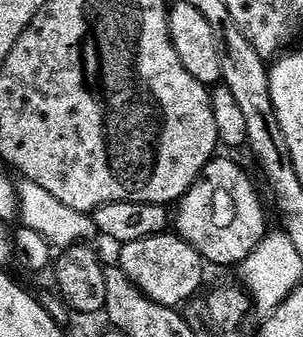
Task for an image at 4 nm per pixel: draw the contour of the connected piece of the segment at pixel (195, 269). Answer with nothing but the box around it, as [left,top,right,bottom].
[116,233,208,308]

